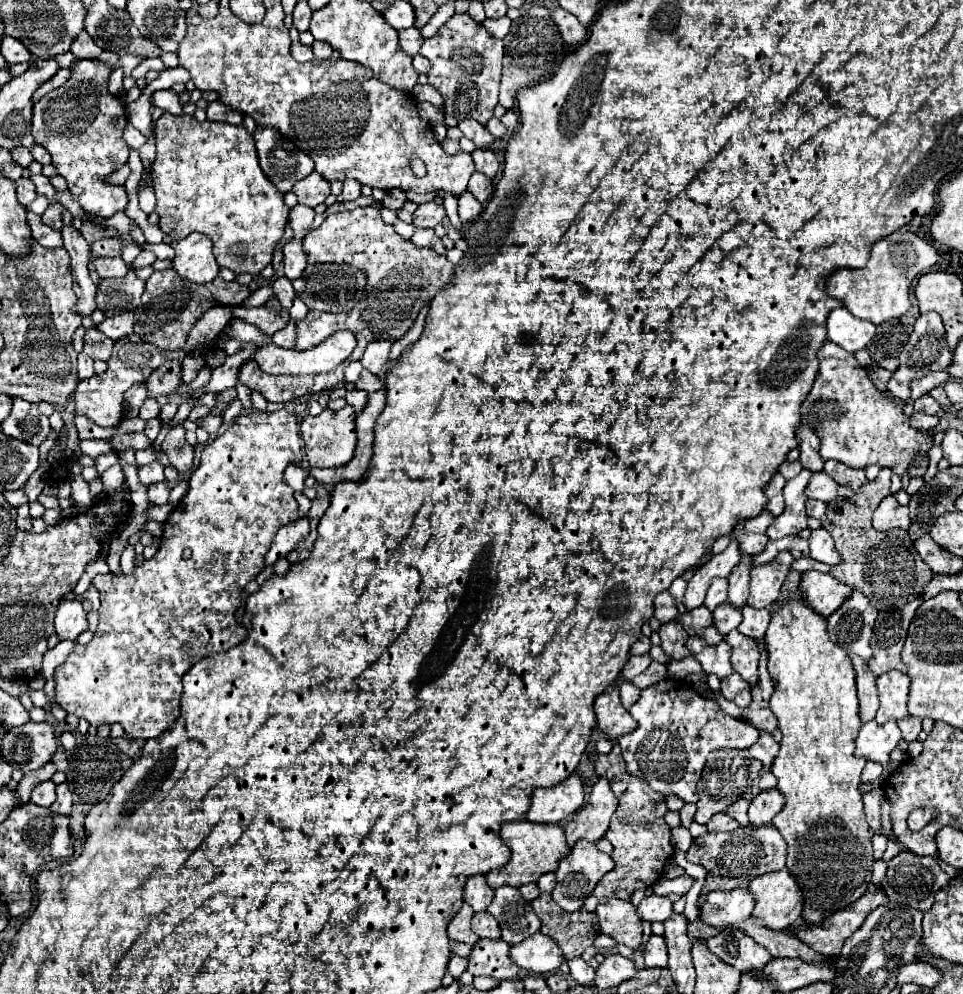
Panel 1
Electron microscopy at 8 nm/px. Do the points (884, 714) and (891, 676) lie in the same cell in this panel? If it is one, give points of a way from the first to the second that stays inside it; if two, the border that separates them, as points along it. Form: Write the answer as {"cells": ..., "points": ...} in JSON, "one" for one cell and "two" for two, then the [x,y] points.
{"cells":"one","points":[[894,683]]}

